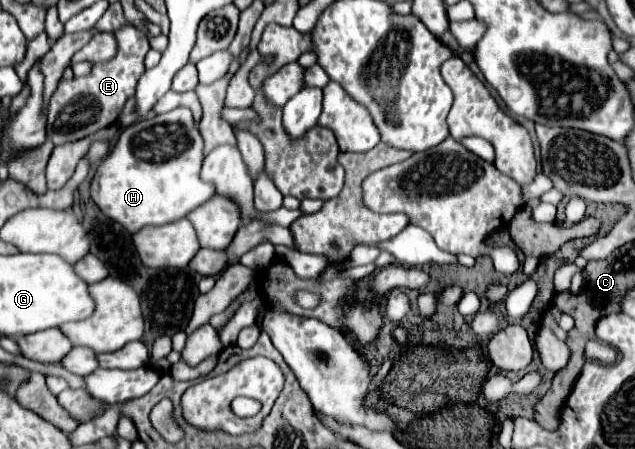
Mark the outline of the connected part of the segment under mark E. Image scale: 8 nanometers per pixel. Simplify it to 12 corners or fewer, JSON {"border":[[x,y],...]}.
{"border":[[136,28],[90,74],[58,84],[48,106],[54,146],[112,126],[134,96],[150,50]]}

